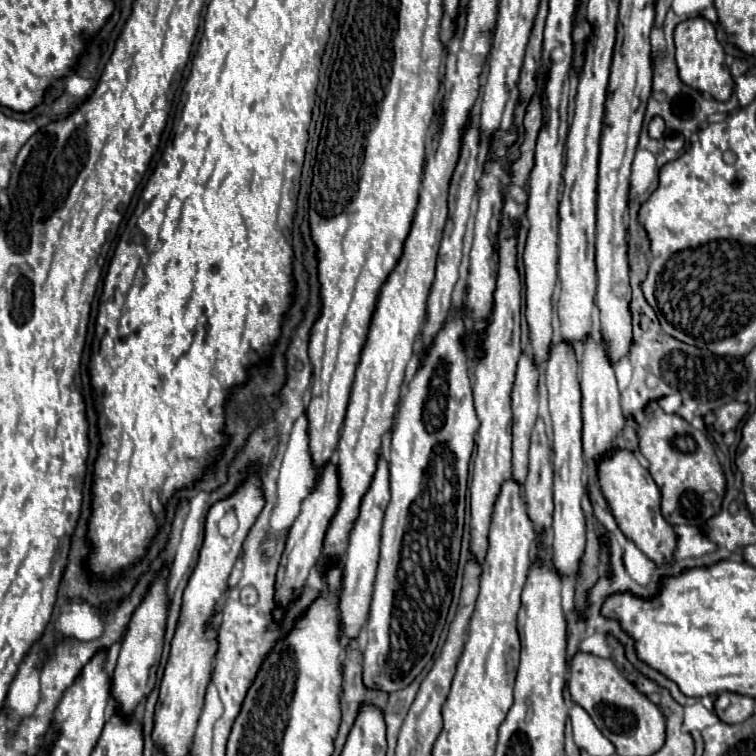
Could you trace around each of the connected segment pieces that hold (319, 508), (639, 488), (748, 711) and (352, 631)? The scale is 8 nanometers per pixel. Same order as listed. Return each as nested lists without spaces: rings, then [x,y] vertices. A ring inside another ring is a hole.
[[[325,463],[323,467],[319,467],[313,489],[301,503],[301,513],[297,515],[295,523],[289,529],[289,539],[287,539],[283,559],[281,559],[281,565],[277,571],[277,591],[279,591],[279,603],[283,603],[283,611],[285,611],[285,605],[289,603],[289,599],[293,599],[299,593],[299,589],[305,585],[309,569],[319,561],[319,557],[323,553],[325,533],[329,529],[331,519],[335,517],[335,513],[339,509],[339,501],[341,501],[339,467],[335,463]]]
[[[615,449],[613,455],[601,457],[597,461],[597,485],[625,537],[631,539],[657,565],[671,563],[675,551],[675,533],[673,527],[661,517],[659,489],[637,457],[627,449]]]
[[[719,693],[713,709],[717,713],[717,717],[723,723],[741,723],[745,721],[749,715],[753,715],[753,699],[745,697],[745,695],[737,695],[737,693]]]
[[[383,455],[377,459],[377,471],[371,479],[371,485],[367,493],[361,499],[359,515],[353,521],[351,533],[349,533],[349,547],[345,551],[343,559],[343,589],[339,597],[339,613],[341,613],[341,623],[343,631],[349,639],[359,635],[361,625],[365,623],[369,605],[371,605],[371,593],[373,593],[373,581],[375,581],[375,569],[377,569],[377,559],[379,559],[379,539],[381,539],[381,523],[383,523],[383,513],[389,503],[389,467]]]

